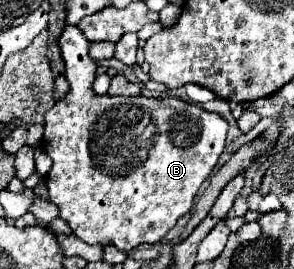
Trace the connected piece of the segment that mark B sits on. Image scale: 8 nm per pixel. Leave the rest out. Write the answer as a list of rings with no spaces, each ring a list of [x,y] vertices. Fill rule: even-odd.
[[[67,25],[61,39],[59,39],[59,45],[61,45],[61,53],[63,53],[63,59],[65,59],[65,77],[69,81],[69,93],[63,99],[59,99],[53,109],[49,109],[45,113],[45,137],[43,137],[45,143],[43,143],[43,149],[53,159],[53,169],[45,177],[47,187],[49,187],[49,201],[59,207],[61,217],[69,223],[71,231],[89,245],[115,245],[119,251],[131,251],[141,243],[159,243],[169,233],[169,229],[175,227],[177,219],[181,219],[185,213],[191,211],[193,199],[199,193],[203,181],[213,173],[213,169],[215,169],[215,165],[219,161],[219,155],[223,153],[223,147],[225,147],[227,121],[219,113],[205,111],[199,105],[185,103],[185,101],[181,101],[177,97],[143,97],[143,95],[137,95],[137,97],[111,97],[111,95],[97,95],[93,91],[93,81],[97,76],[97,63],[89,57],[91,41],[85,39],[85,35],[81,33],[79,27]]]

